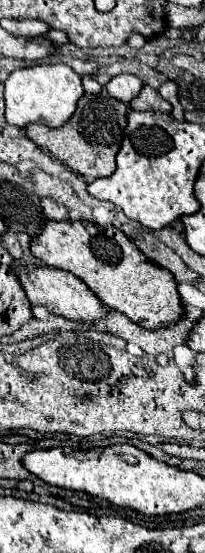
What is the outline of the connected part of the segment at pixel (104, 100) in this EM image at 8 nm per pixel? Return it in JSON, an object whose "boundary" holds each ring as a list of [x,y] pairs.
{"boundary":[[[105,89],[99,95],[83,95],[77,103],[73,117],[59,129],[49,129],[41,123],[31,123],[25,127],[27,137],[33,139],[41,149],[47,149],[55,159],[63,161],[67,167],[83,175],[85,179],[109,177],[115,171],[115,155],[123,141],[123,131],[127,127],[127,113],[131,107],[113,99]]]}

